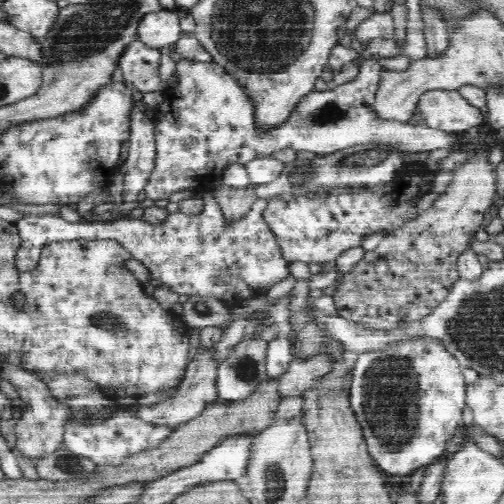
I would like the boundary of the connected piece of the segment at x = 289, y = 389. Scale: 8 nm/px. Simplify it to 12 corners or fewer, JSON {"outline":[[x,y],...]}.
{"outline":[[324,355],[310,362],[294,359],[277,378],[283,398],[302,396],[329,371]]}

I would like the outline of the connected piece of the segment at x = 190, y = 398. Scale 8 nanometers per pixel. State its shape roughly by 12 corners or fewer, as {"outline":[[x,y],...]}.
{"outline":[[198,347],[175,396],[136,415],[170,428],[218,401],[219,363]]}

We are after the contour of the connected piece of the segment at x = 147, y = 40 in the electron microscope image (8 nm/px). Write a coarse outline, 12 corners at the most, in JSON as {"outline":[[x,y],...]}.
{"outline":[[176,12],[146,14],[138,40],[157,49],[172,47],[182,32]]}

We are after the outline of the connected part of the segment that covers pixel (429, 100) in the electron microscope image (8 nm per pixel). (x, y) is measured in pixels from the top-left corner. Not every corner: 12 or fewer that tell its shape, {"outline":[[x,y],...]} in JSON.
{"outline":[[457,90],[428,91],[416,109],[426,126],[467,131],[484,113]]}

